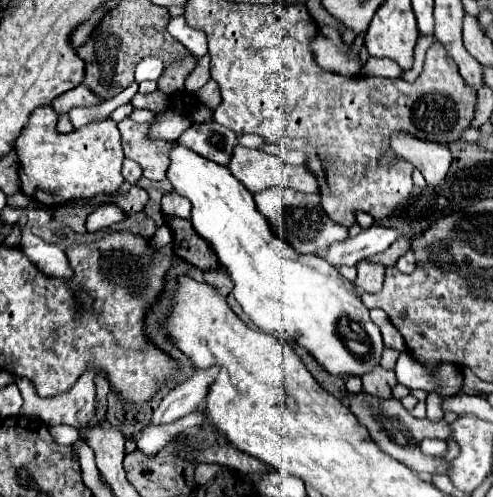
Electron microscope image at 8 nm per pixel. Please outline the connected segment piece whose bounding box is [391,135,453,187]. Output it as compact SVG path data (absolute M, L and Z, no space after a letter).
M393 135L393 151L413 163L425 177L429 187L437 187L449 173L451 151L443 145L411 139L409 135Z

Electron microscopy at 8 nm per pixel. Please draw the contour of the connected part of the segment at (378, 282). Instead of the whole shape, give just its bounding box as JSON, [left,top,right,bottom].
[355,261,385,293]

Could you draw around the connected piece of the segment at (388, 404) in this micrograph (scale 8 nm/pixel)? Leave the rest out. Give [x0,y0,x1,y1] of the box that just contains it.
[343,391,451,473]

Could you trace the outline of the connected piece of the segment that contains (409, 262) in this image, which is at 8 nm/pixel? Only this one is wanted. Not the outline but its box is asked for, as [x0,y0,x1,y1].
[397,253,417,273]

